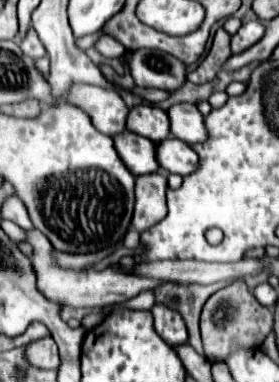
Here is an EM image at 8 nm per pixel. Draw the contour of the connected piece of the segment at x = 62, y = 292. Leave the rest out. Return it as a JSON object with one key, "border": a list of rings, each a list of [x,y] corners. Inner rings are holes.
{"border":[[[29,230],[29,244],[33,246],[33,266],[37,268],[37,284],[41,284],[41,292],[49,296],[49,300],[61,300],[61,304],[69,304],[73,308],[103,308],[111,304],[119,304],[125,300],[131,300],[133,296],[145,292],[145,290],[157,290],[159,286],[167,284],[169,280],[159,278],[147,278],[137,274],[119,272],[115,268],[105,268],[101,272],[97,270],[69,270],[59,266],[59,262],[53,256],[53,246],[47,242],[45,236],[37,230]]]}

